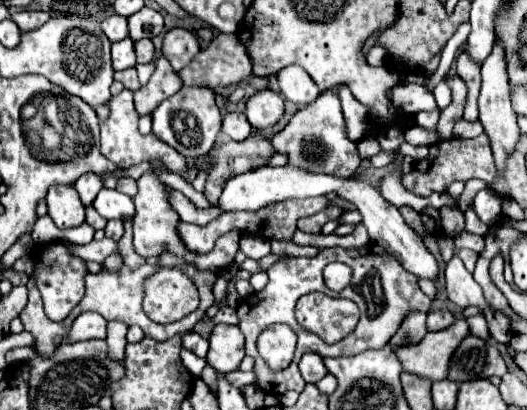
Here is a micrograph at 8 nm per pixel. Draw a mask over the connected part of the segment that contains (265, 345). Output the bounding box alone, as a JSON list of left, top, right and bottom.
[258,324,296,372]

